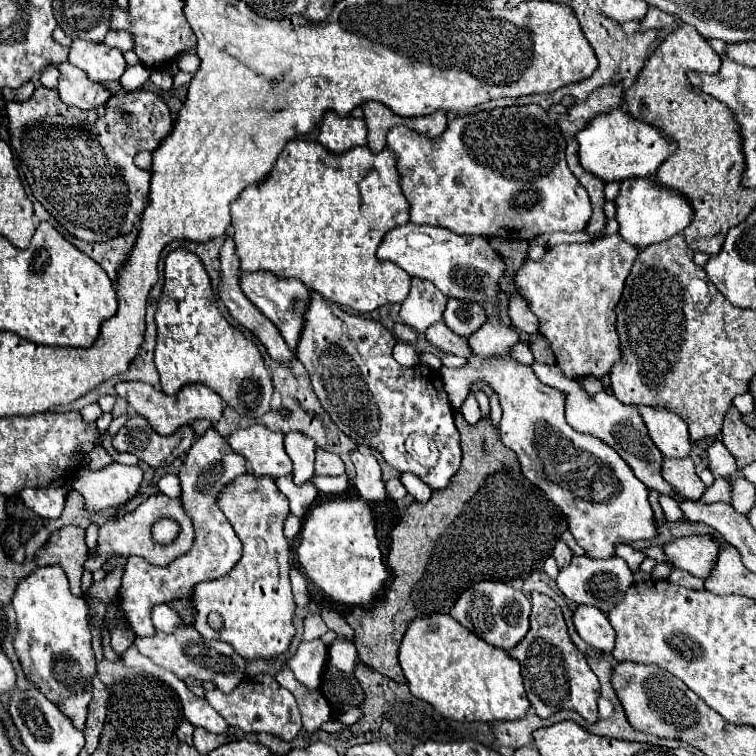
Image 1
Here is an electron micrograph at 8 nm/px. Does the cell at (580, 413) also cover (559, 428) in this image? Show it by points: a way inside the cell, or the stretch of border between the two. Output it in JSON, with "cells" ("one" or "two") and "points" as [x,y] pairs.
{"cells":"two","points":[[537,377],[544,384],[561,390],[567,395],[565,415],[568,424],[572,428],[575,428],[578,432],[593,434],[618,453]]}

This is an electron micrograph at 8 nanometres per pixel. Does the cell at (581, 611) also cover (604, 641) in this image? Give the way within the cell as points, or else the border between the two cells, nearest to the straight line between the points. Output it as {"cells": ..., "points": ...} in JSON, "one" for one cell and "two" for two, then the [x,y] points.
{"cells":"one","points":[[590,619],[603,640]]}

